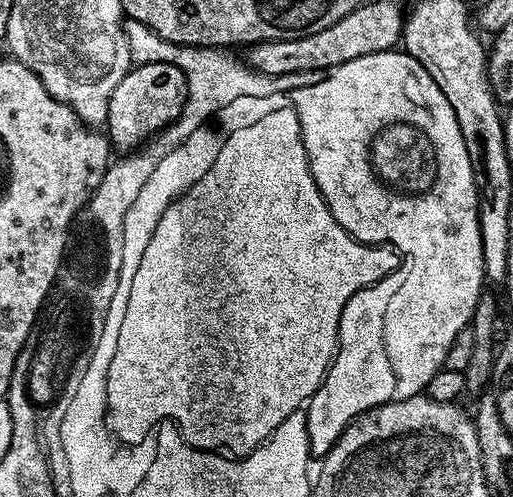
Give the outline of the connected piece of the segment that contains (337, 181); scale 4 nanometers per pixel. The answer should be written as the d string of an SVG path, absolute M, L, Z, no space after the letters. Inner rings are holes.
M396 48L382 53L363 55L359 59L351 59L347 63L336 65L326 72L323 79L319 79L319 83L311 83L307 87L293 90L291 104L299 115L301 138L305 144L305 160L331 215L335 215L336 222L359 242L365 239L389 239L390 242L395 241L397 245L405 245L405 251L415 255L415 263L408 261L403 269L394 268L392 272L372 285L374 289L377 289L377 293L381 293L377 301L385 301L385 309L353 311L349 313L349 321L342 321L342 319L339 321L337 352L333 354L333 360L329 363L325 378L321 381L321 386L313 392L312 397L316 401L377 401L380 405L393 401L393 377L385 361L385 353L379 353L379 337L383 327L385 334L389 337L389 357L393 357L393 365L397 365L397 377L401 377L401 393L405 393L408 397L424 394L427 383L431 383L431 375L438 373L444 366L447 351L451 351L451 343L455 343L455 335L459 335L459 331L470 328L477 300L480 299L483 286L486 284L483 271L483 247L477 218L477 185L473 182L473 168L471 159L467 155L467 143L463 143L463 131L459 131L459 119L455 119L455 111L451 111L451 103L447 103L435 79L427 75L423 63L416 61L411 54L398 51Z

